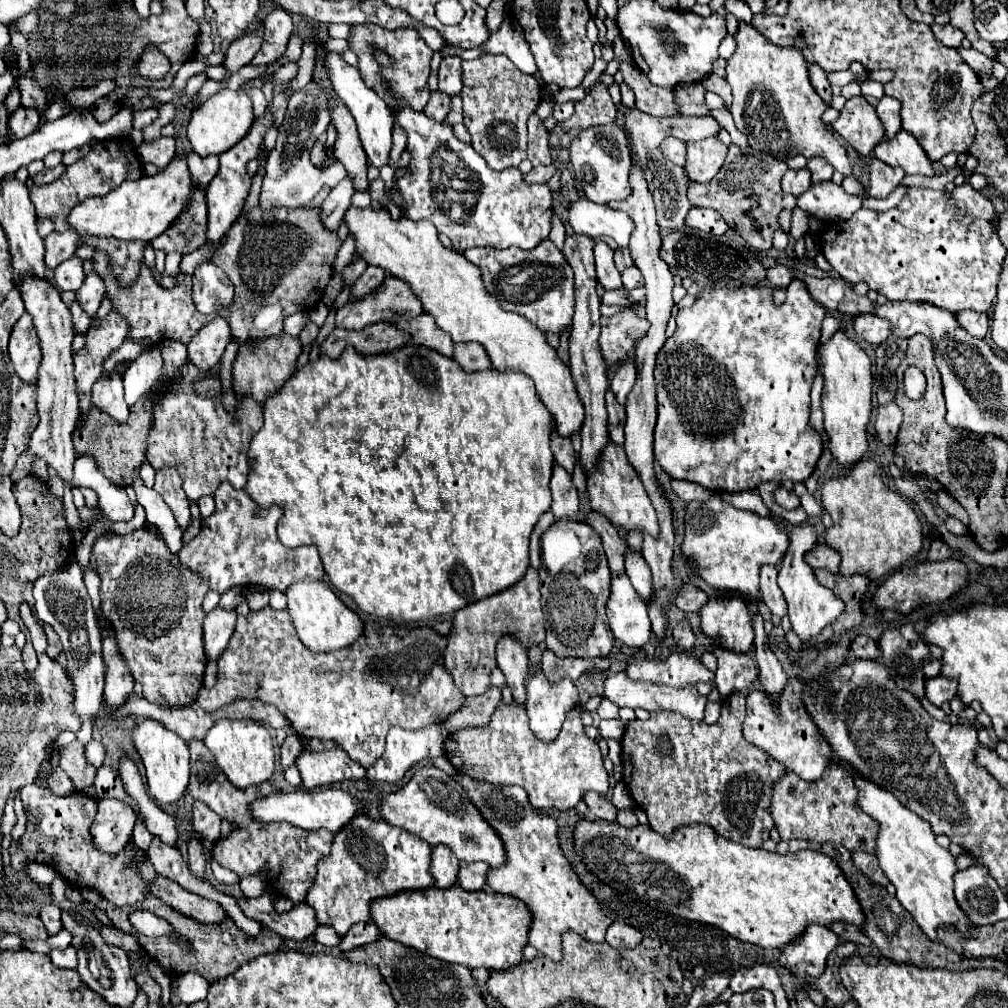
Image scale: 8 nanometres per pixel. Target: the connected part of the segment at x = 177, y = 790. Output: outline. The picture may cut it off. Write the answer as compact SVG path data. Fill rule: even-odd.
M144 720L142 724L138 724L132 738L134 738L136 750L144 762L148 792L154 798L154 802L156 804L172 804L172 802L180 800L186 792L188 778L190 778L190 770L188 770L190 754L188 754L186 742L156 720Z

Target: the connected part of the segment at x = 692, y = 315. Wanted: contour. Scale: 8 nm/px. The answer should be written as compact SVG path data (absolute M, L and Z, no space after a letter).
M794 280L788 286L788 298L782 306L776 306L772 300L772 288L720 288L720 290L704 290L698 294L696 302L690 308L678 310L676 316L676 334L666 340L662 352L658 354L654 378L658 388L658 424L654 432L654 458L660 466L670 474L670 478L696 482L714 492L744 492L756 490L762 482L804 482L816 468L816 462L822 454L822 436L810 426L810 388L816 374L816 350L820 344L820 324L824 320L826 310L816 304L806 286L800 280Z

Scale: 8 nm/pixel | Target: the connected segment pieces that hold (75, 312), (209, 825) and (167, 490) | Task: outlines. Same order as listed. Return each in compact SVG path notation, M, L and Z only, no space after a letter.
M72 304L72 308L70 308L70 312L72 312L72 324L74 324L74 334L78 336L86 336L86 330L90 328L90 322L92 322L92 318L88 318L86 314L84 314L84 310L80 310L80 306L78 304Z
M194 800L194 830L198 830L206 840L216 842L220 836L220 822L222 818L218 814L214 814L214 810L210 810L210 806L206 806L204 802Z
M162 468L156 470L156 484L154 490L164 498L164 502L170 506L170 510L174 512L176 522L186 528L188 520L190 520L190 502L182 490L182 478L178 476L176 468Z

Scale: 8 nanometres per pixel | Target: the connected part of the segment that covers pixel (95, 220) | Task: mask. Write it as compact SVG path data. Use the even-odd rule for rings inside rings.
M180 154L168 164L166 170L160 170L154 176L142 176L136 182L122 182L116 190L112 190L102 198L84 200L68 216L70 230L66 230L64 234L52 232L46 238L46 266L56 268L60 262L70 258L82 244L84 236L112 236L118 240L146 240L146 242L154 240L166 228L170 228L172 222L176 222L176 218L188 206L194 188L196 184L190 178L186 156Z

